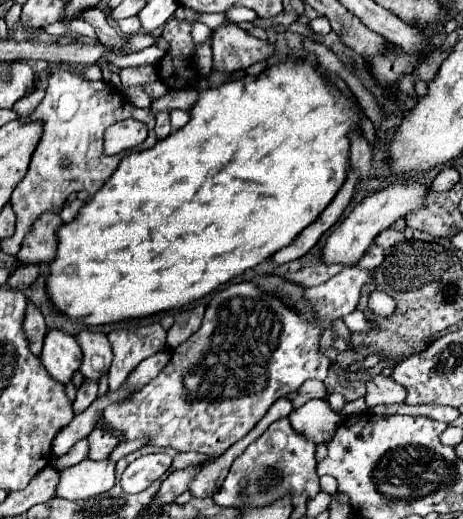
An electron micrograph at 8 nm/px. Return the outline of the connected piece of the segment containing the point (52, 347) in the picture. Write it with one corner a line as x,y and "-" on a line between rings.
52,329
46,333
40,361
54,381
66,385
80,367
82,349
74,337
66,335
64,331

